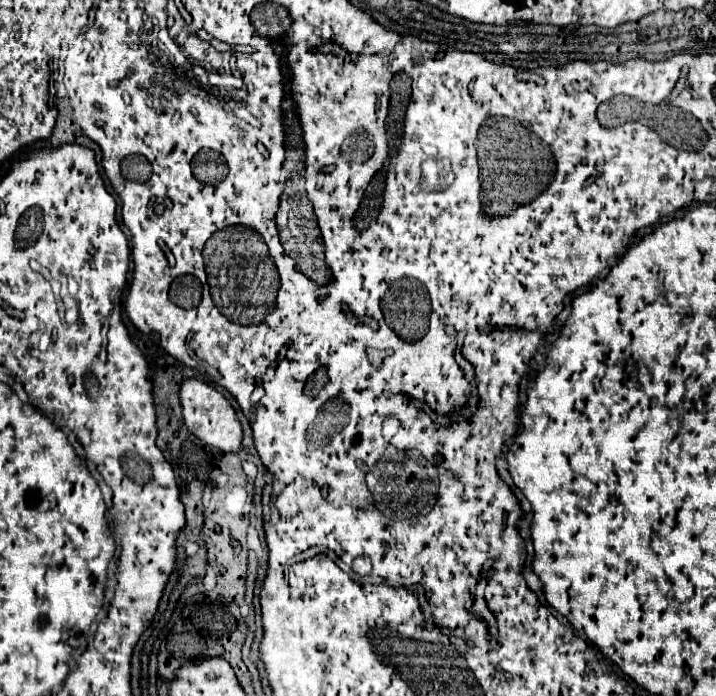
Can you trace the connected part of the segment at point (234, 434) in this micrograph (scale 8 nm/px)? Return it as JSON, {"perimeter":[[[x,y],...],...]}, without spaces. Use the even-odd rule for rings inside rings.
{"perimeter":[[[196,378],[184,380],[182,390],[180,390],[180,400],[182,400],[182,414],[188,430],[196,434],[202,442],[220,448],[222,452],[240,452],[242,450],[242,424],[236,418],[234,408],[230,402],[220,394],[216,388],[212,388],[206,382],[200,382]]]}

